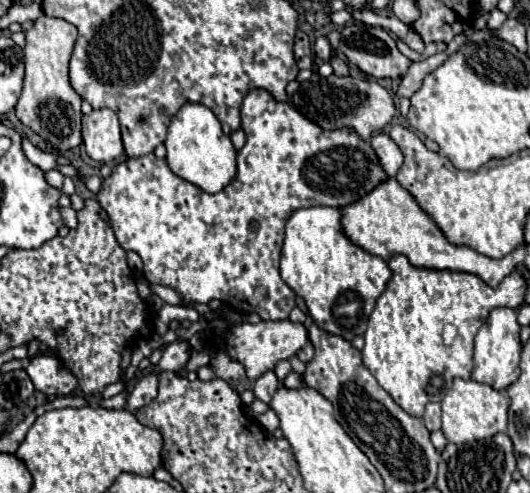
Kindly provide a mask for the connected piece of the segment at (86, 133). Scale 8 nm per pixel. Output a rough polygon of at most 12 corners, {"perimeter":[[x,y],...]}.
{"perimeter":[[117,114],[83,116],[83,144],[97,162],[125,156]]}

